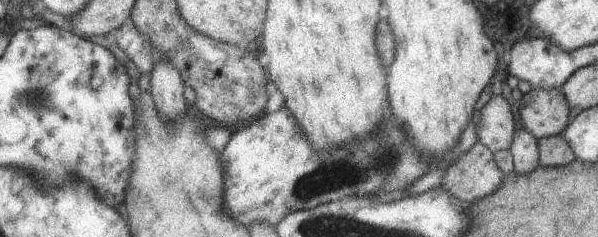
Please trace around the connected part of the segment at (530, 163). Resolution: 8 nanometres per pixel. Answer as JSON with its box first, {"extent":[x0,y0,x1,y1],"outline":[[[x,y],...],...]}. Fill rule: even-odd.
{"extent":[509,126,539,174],"outline":[[[523,126],[522,129],[514,130],[509,151],[512,155],[513,172],[516,174],[531,173],[538,167],[539,152],[536,137]]]}

